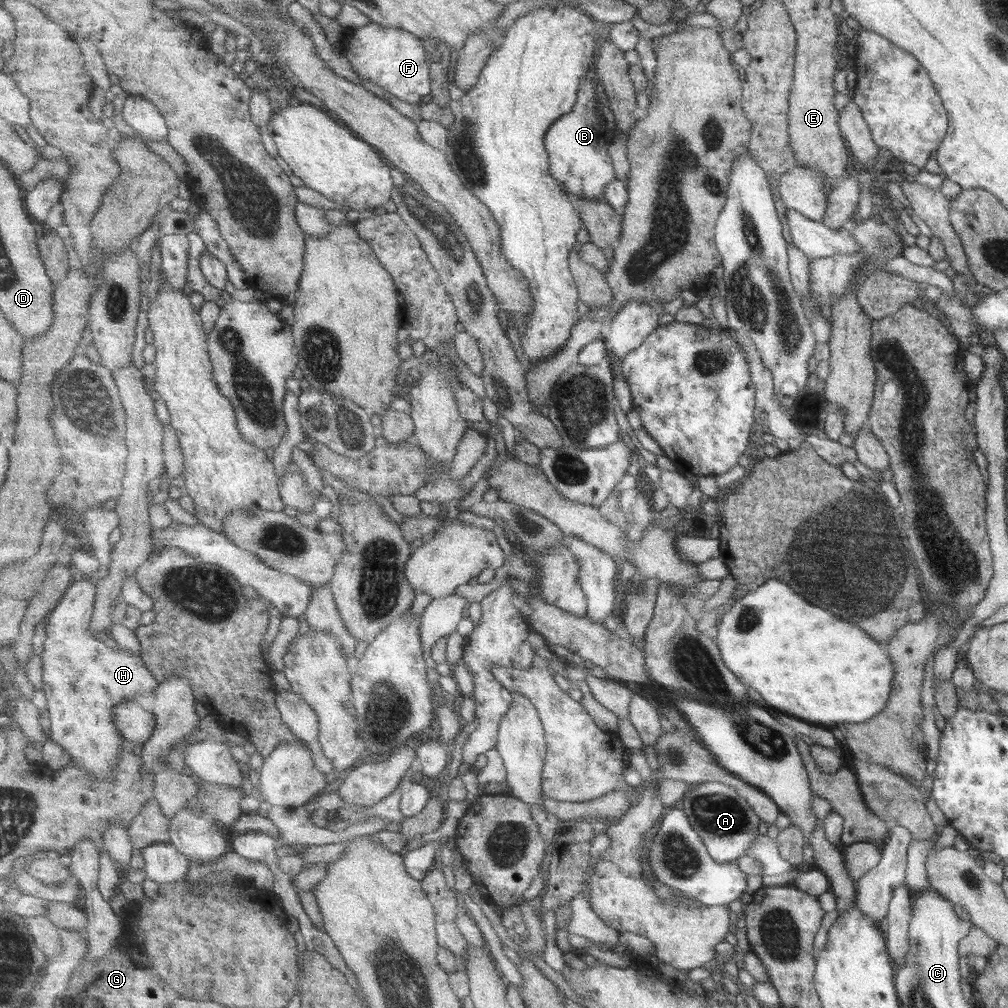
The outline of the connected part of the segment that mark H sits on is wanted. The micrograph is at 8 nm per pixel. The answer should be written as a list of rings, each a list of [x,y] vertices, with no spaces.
[[[83,578],[74,582],[64,599],[60,602],[48,620],[47,639],[44,642],[44,682],[47,694],[51,722],[51,738],[63,744],[76,763],[80,763],[84,769],[88,769],[92,775],[108,777],[114,774],[118,767],[118,759],[122,758],[122,749],[130,746],[122,736],[117,724],[117,705],[124,704],[127,700],[134,700],[136,696],[153,695],[160,686],[150,665],[142,658],[142,654],[124,648],[124,646],[108,646],[106,642],[98,640],[92,633],[92,622],[95,615],[95,602],[97,600],[97,586]]]

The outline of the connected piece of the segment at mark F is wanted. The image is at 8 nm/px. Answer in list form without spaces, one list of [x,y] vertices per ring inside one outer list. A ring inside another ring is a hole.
[[[377,22],[351,31],[348,35],[348,54],[353,61],[355,71],[363,78],[370,79],[381,88],[386,88],[392,95],[398,96],[414,105],[422,105],[424,98],[433,95],[433,69],[429,64],[429,50],[424,40],[413,32],[402,28],[389,27]]]

